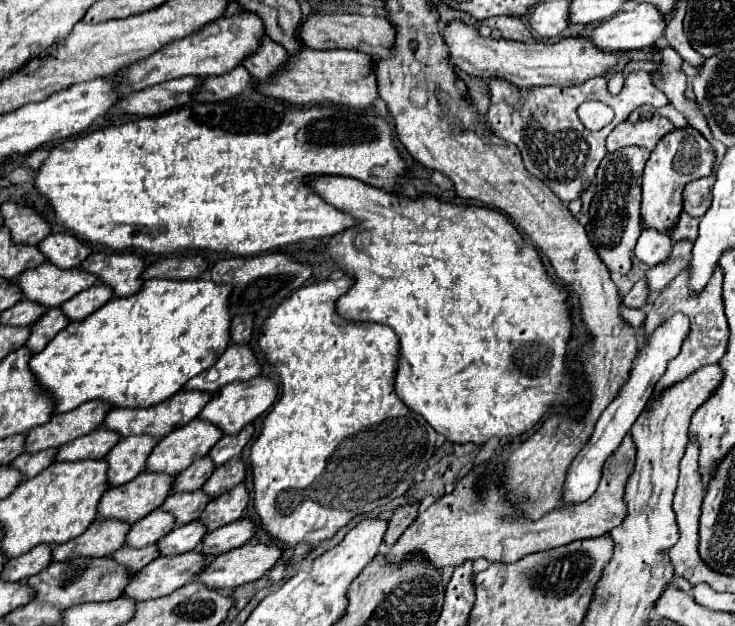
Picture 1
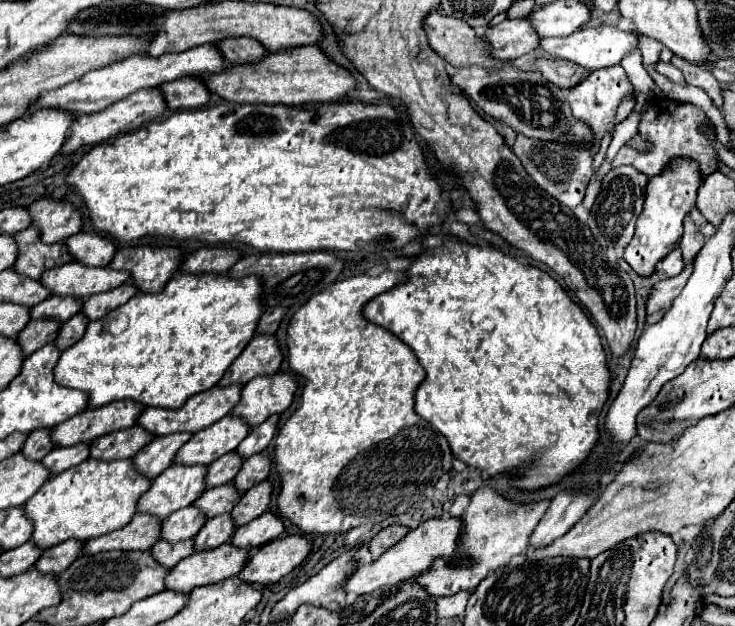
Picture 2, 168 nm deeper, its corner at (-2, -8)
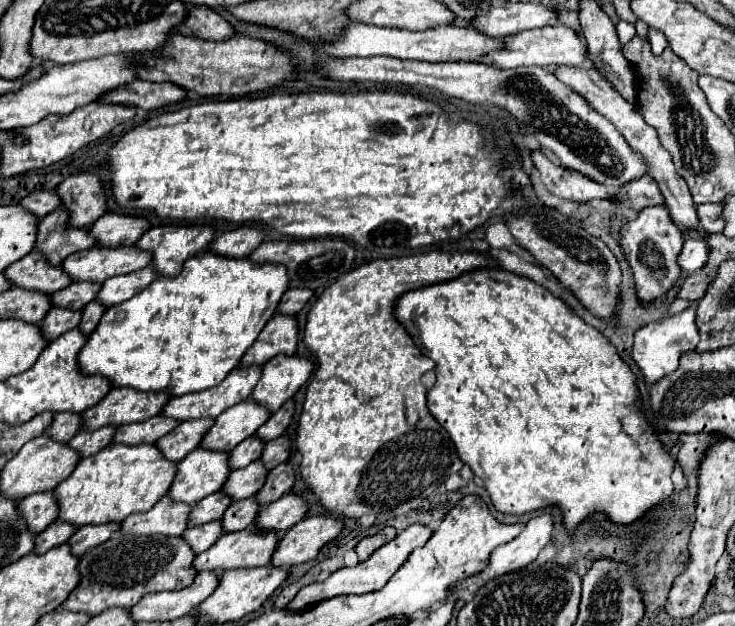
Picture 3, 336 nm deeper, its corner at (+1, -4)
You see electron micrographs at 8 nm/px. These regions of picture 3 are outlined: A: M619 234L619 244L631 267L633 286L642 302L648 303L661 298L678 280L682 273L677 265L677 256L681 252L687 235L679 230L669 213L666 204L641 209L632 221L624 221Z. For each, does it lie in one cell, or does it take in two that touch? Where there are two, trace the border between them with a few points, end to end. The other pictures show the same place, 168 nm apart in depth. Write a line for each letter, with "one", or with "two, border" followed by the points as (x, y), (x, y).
A: one

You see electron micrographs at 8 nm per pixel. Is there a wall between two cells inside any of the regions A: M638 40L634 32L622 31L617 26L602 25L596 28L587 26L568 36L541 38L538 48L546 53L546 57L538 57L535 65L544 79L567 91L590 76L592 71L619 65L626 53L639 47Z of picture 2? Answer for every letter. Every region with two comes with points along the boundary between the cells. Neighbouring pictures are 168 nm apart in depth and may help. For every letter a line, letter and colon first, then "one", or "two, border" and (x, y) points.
A: two, border (546, 57), (564, 58), (584, 67), (590, 72)

